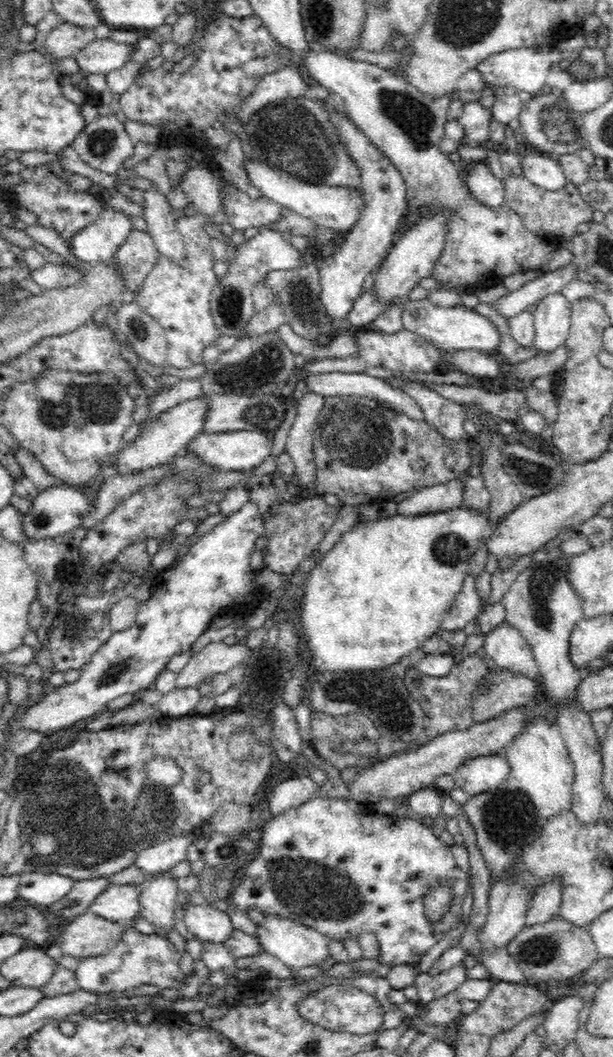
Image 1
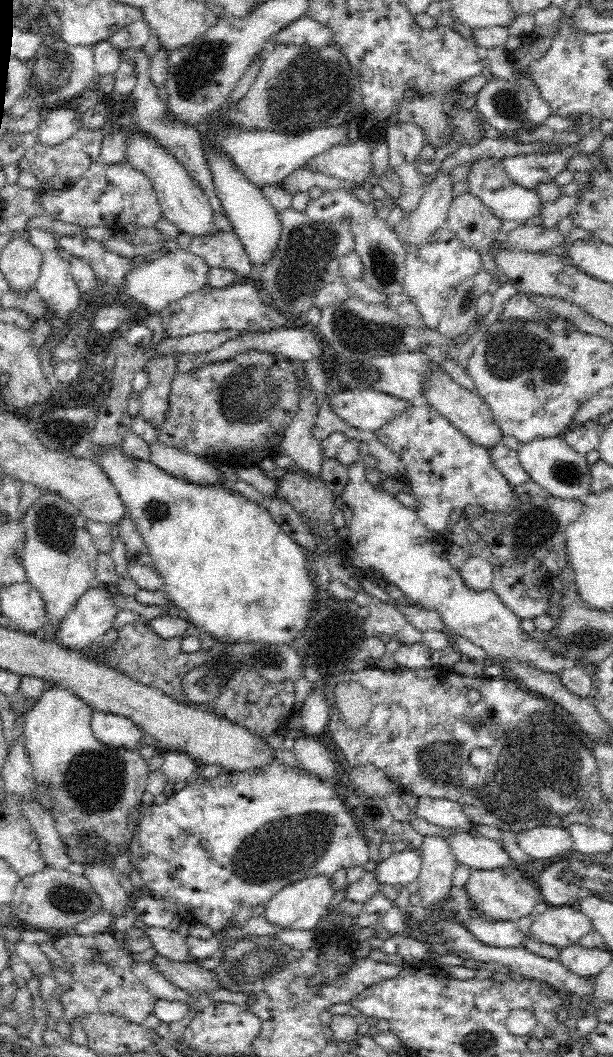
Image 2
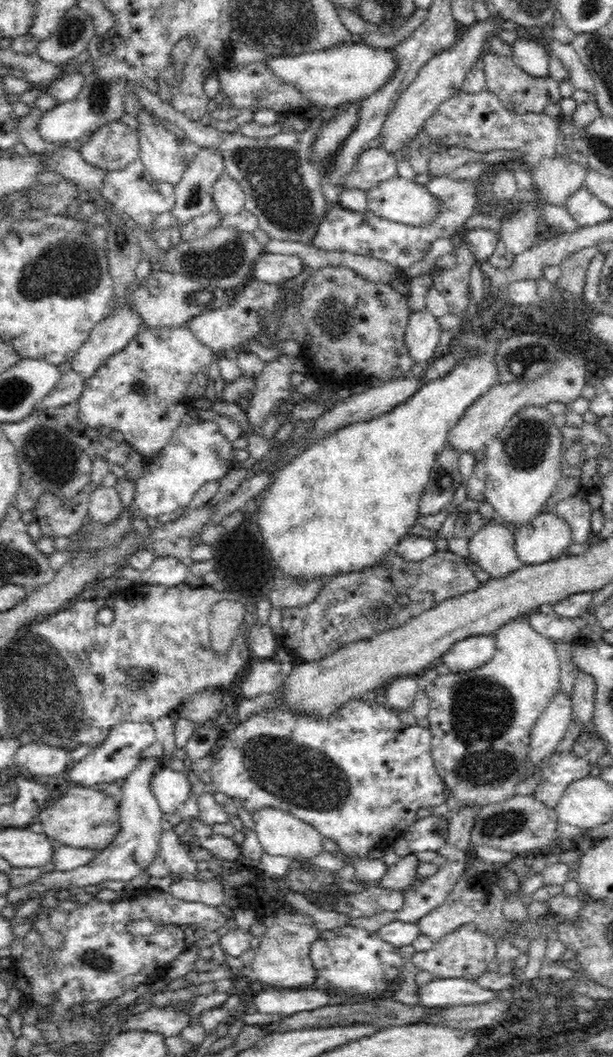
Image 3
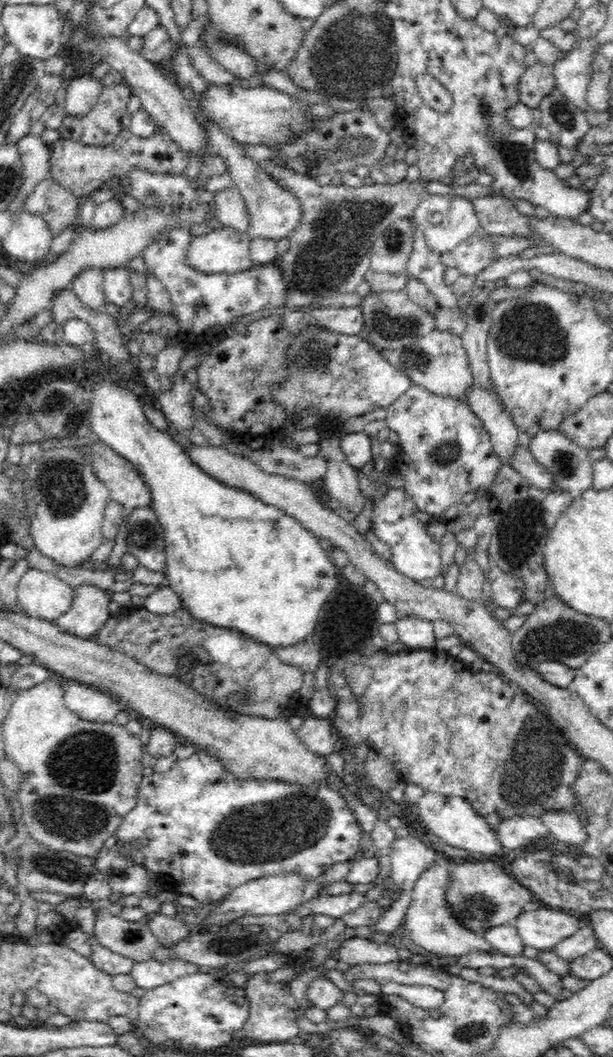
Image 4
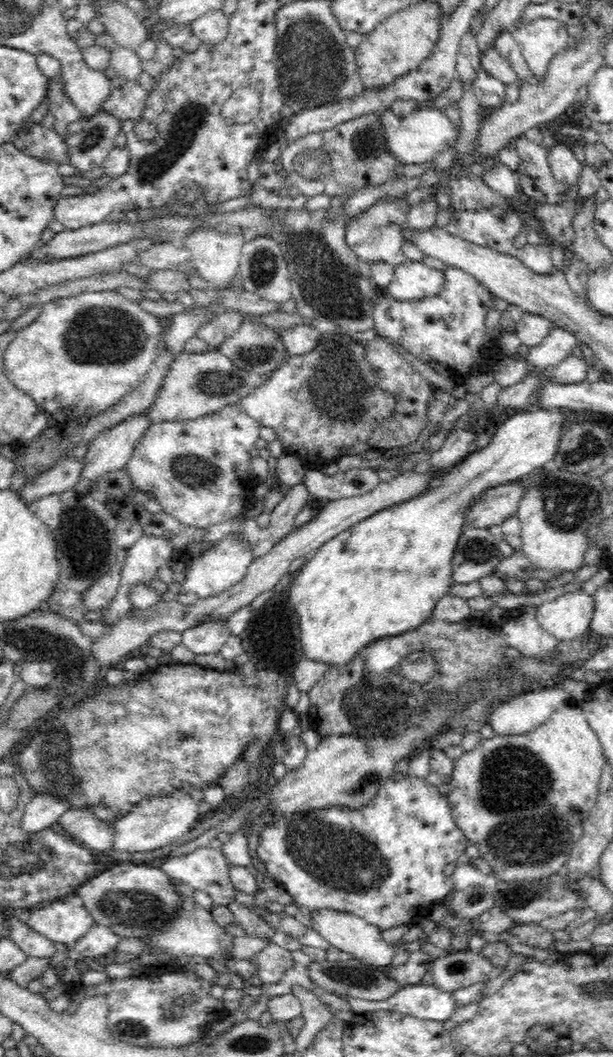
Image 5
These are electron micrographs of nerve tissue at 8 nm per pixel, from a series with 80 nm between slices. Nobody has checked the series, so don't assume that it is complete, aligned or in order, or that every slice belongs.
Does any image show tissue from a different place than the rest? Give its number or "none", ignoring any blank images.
none

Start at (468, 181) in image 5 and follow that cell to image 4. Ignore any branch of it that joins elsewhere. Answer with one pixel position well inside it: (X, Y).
(82, 169)

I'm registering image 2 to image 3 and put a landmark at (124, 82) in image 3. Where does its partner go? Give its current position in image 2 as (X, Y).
(458, 160)

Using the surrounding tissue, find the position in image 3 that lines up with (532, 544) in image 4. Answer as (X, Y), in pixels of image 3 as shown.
(41, 473)

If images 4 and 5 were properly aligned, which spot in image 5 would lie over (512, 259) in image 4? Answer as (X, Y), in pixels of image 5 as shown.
(132, 270)

